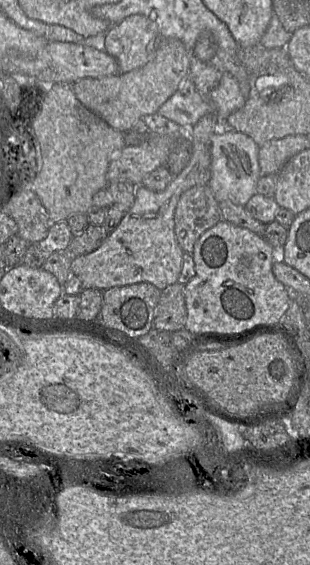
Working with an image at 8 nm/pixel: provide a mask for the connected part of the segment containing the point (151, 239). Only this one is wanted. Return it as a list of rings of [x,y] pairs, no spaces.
[[[215,114],[200,118],[188,130],[192,155],[182,172],[160,192],[138,185],[132,207],[103,243],[91,253],[72,257],[71,274],[81,280],[83,290],[105,291],[112,287],[148,282],[162,291],[178,282],[185,252],[175,235],[175,209],[185,191],[197,185],[208,185],[211,178],[211,138],[218,130],[219,122]]]

